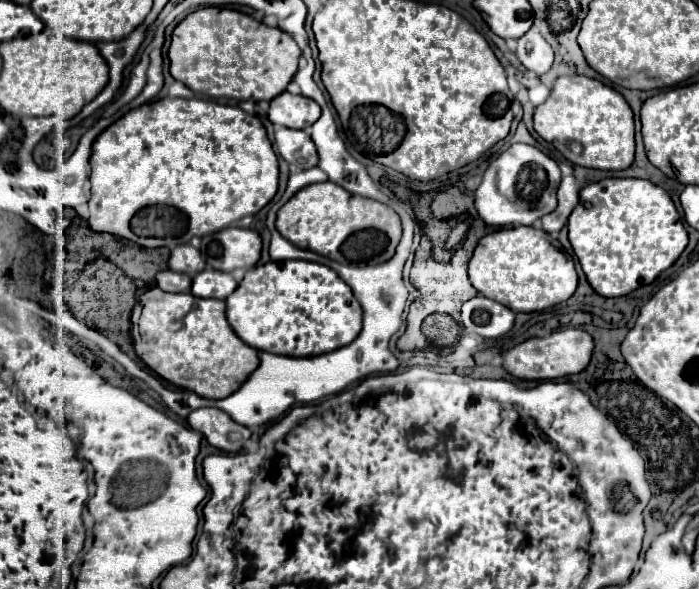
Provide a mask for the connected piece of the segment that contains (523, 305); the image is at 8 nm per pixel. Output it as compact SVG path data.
M516 226L486 234L468 264L472 286L490 300L508 306L514 312L538 312L568 300L578 284L572 258L552 244L544 230Z

